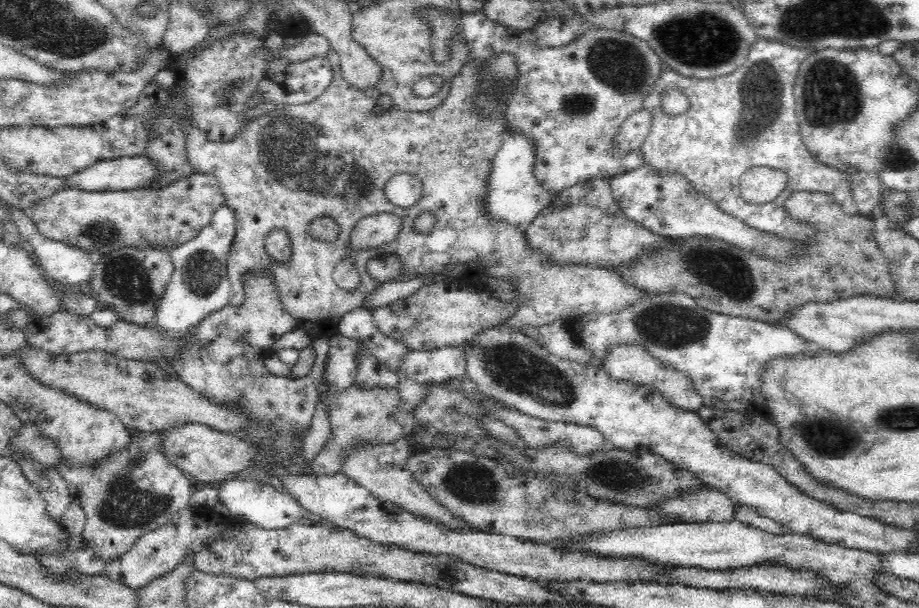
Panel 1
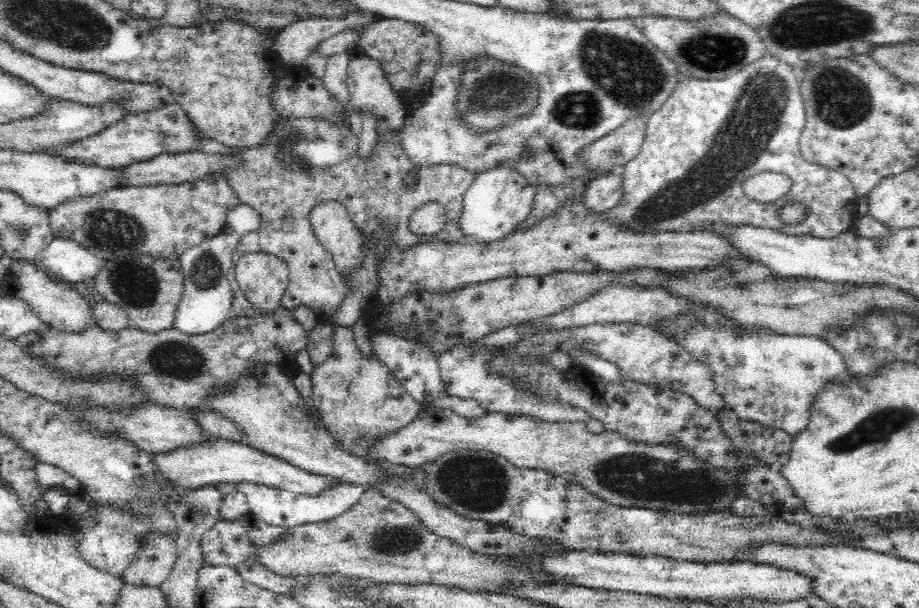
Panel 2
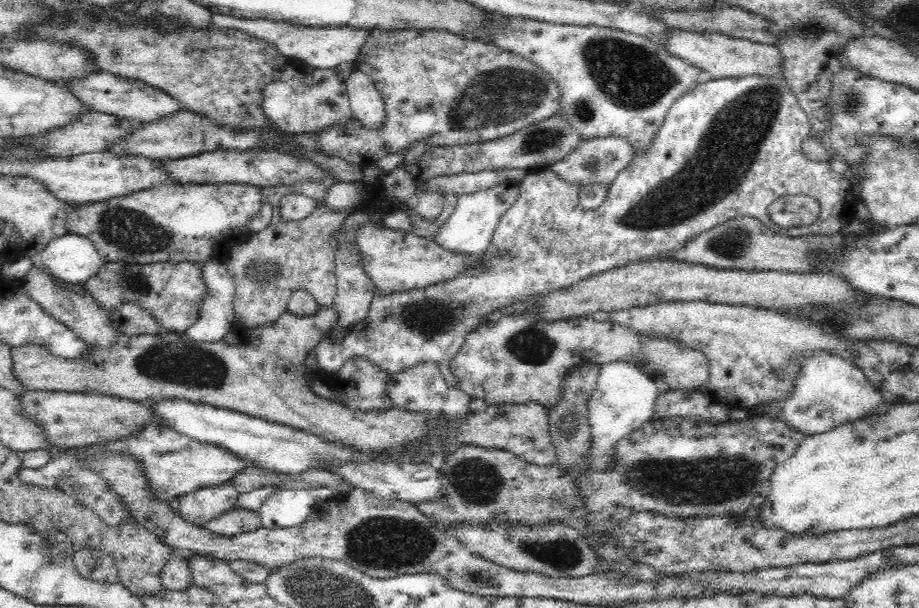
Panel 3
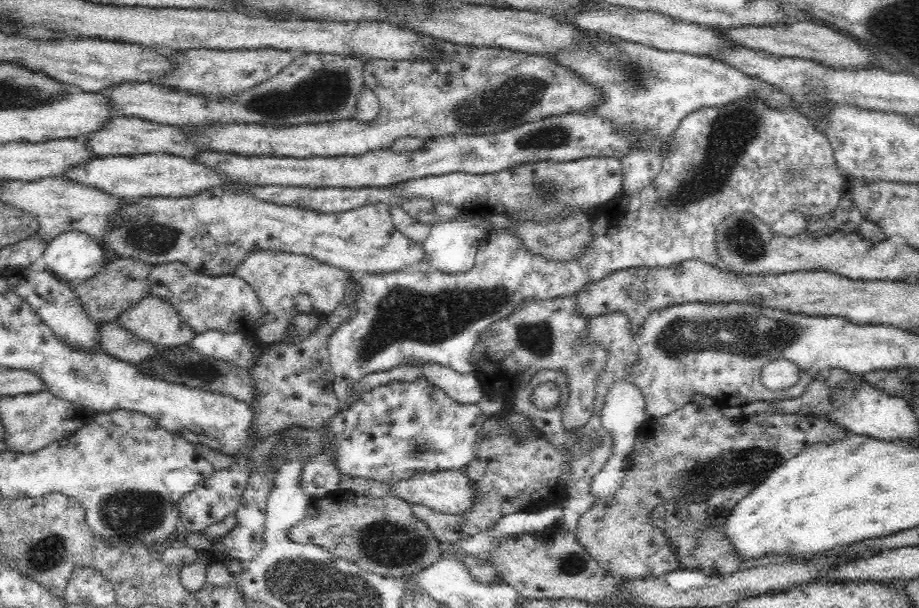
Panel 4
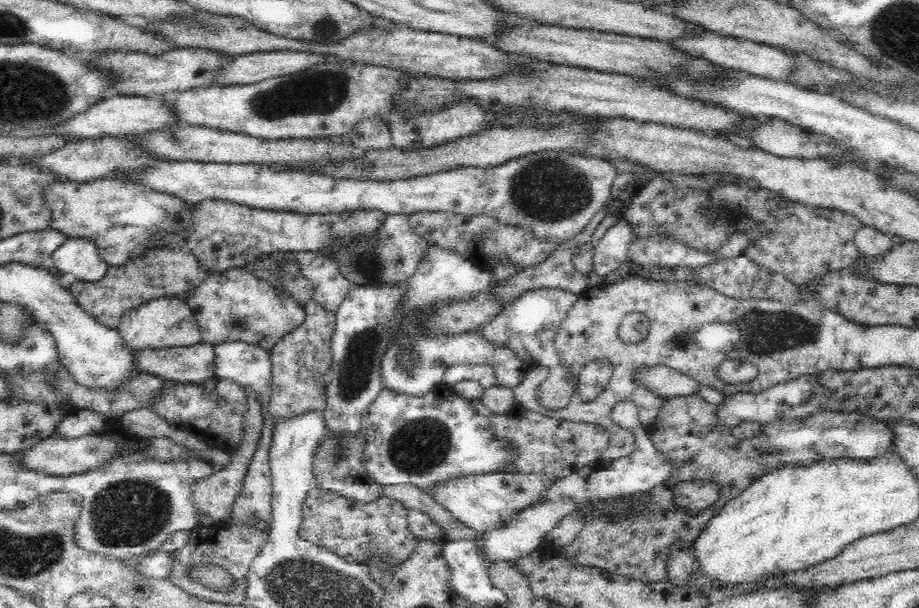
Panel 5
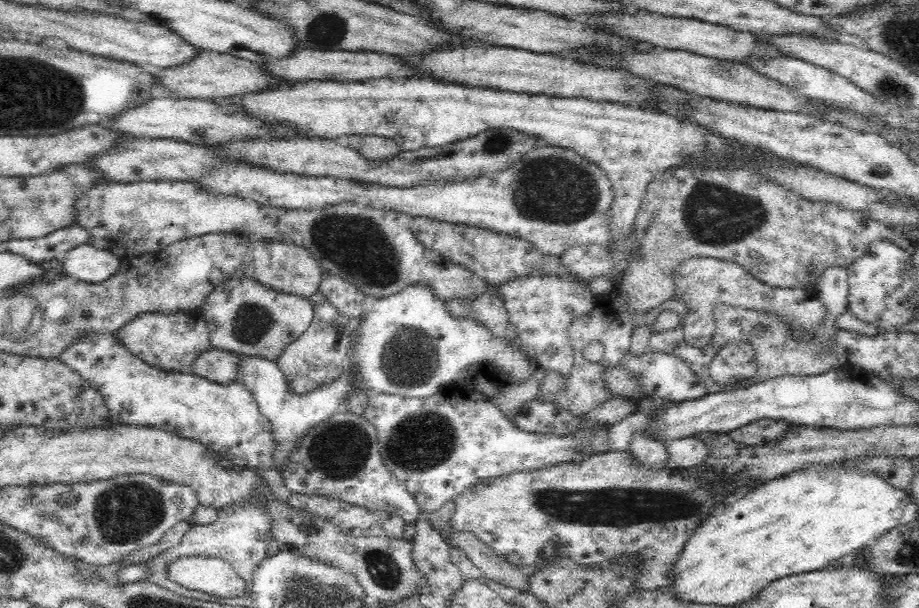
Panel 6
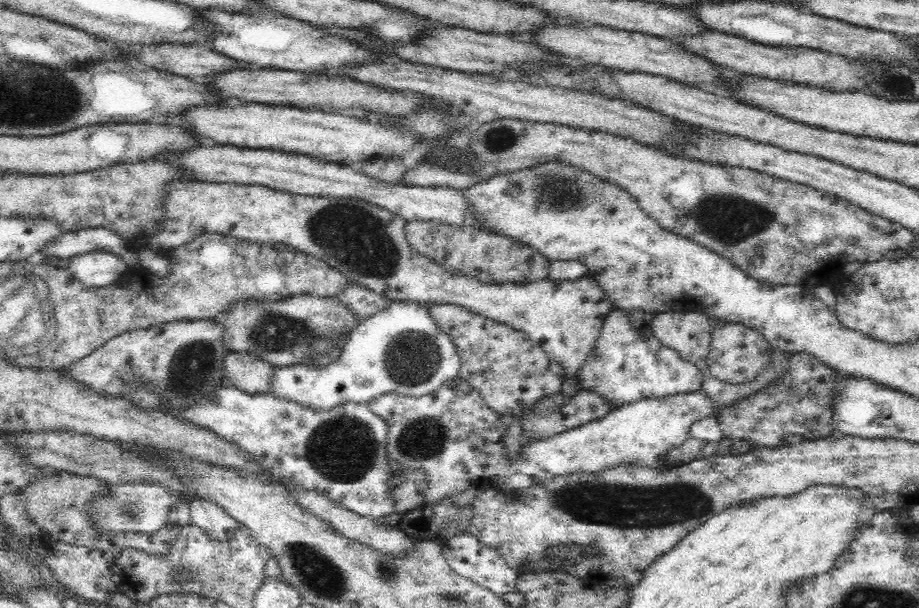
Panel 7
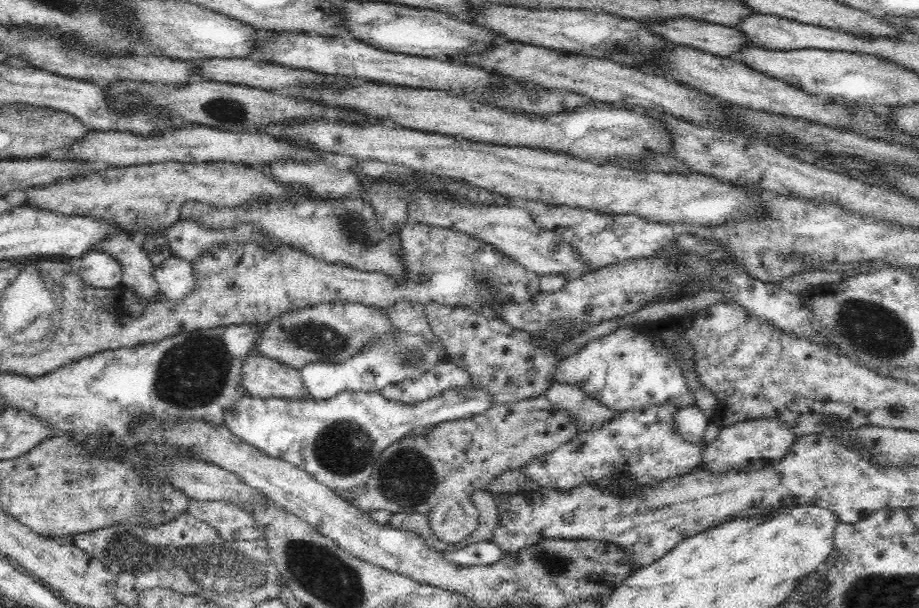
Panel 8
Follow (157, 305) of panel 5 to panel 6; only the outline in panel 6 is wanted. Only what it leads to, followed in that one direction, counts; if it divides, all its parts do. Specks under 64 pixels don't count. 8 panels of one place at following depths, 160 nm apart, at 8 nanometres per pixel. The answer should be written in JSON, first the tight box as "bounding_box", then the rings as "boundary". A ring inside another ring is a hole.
{"bounding_box":[114,313,211,374],"boundary":[[[146,313],[132,322],[125,324],[114,334],[116,341],[122,343],[132,354],[139,356],[146,364],[168,373],[188,374],[193,362],[203,353],[209,351],[211,342],[206,321],[200,314]]]}

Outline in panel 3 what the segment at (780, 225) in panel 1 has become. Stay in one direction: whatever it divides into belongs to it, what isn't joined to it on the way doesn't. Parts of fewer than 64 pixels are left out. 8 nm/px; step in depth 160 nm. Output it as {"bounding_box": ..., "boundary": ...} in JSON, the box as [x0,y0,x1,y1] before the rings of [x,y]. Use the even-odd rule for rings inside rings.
{"bounding_box":[314,75,858,375],"boundary":[[[778,75],[777,77],[760,77],[743,76],[743,77],[728,77],[723,79],[708,79],[704,83],[700,83],[696,88],[688,94],[678,99],[668,111],[666,115],[664,126],[658,130],[656,138],[654,138],[649,153],[642,155],[641,157],[633,157],[633,161],[624,170],[621,170],[616,177],[616,180],[609,186],[606,198],[604,202],[596,210],[584,210],[579,203],[579,186],[575,184],[568,184],[562,179],[558,178],[556,173],[546,170],[544,168],[533,171],[521,182],[518,189],[518,198],[516,202],[504,212],[502,218],[498,221],[495,231],[492,235],[492,240],[488,245],[488,248],[484,250],[480,258],[480,262],[472,264],[472,268],[466,268],[464,272],[457,275],[454,279],[449,279],[445,282],[436,284],[430,284],[426,288],[414,288],[412,290],[404,290],[404,292],[390,292],[390,294],[381,294],[377,287],[374,288],[374,296],[372,296],[372,302],[370,302],[369,311],[365,320],[361,320],[355,326],[348,327],[348,332],[342,336],[342,340],[334,341],[320,341],[314,348],[317,363],[320,369],[324,369],[328,372],[337,373],[347,360],[354,357],[362,357],[362,359],[380,367],[380,371],[384,371],[389,375],[393,375],[395,372],[402,372],[404,369],[412,368],[418,363],[433,362],[436,364],[442,362],[449,362],[462,348],[466,335],[470,334],[475,328],[480,325],[480,318],[488,318],[488,316],[498,316],[498,314],[504,313],[504,308],[508,306],[514,306],[514,304],[532,302],[538,297],[543,297],[552,291],[560,289],[567,289],[574,286],[582,280],[588,280],[596,274],[602,274],[602,272],[610,272],[614,268],[624,266],[625,264],[650,260],[650,259],[662,259],[670,258],[672,253],[675,253],[678,249],[681,249],[688,241],[700,236],[703,232],[726,222],[728,218],[734,218],[734,216],[744,216],[749,214],[754,218],[757,218],[762,224],[765,224],[768,228],[771,228],[774,232],[778,232],[782,235],[790,236],[792,238],[796,236],[806,236],[806,234],[832,234],[832,232],[838,232],[843,226],[846,226],[848,222],[852,222],[856,218],[856,205],[858,203],[857,197],[853,192],[853,187],[850,186],[850,181],[846,177],[842,177],[840,173],[832,171],[832,167],[828,162],[816,162],[810,160],[803,153],[803,142],[810,137],[810,126],[808,119],[802,111],[797,98],[790,90],[789,84],[785,80],[785,77]],[[790,194],[799,194],[810,196],[815,198],[820,204],[820,211],[816,220],[804,227],[780,227],[768,215],[768,206],[780,198],[780,196]]]}

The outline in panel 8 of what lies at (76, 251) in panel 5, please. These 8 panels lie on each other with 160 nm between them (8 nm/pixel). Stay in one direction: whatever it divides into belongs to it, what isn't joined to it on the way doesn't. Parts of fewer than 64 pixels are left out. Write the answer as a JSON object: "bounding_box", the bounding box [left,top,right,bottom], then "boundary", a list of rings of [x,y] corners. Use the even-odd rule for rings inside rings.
{"bounding_box":[76,251,122,289],"boundary":[[[90,251],[78,258],[76,264],[77,274],[88,286],[105,289],[122,286],[122,265],[107,252]]]}

